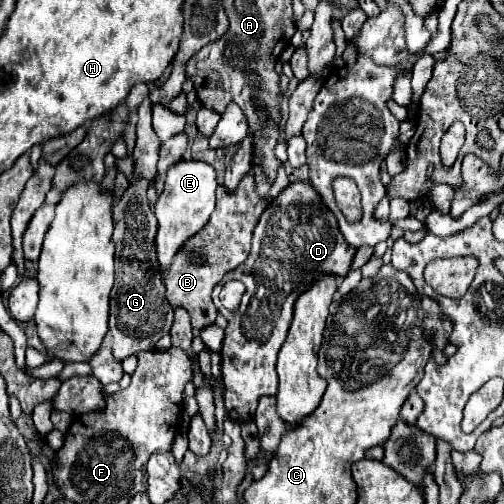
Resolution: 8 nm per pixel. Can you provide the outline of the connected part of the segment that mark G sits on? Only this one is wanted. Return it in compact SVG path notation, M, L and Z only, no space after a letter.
M145 99L137 109L137 145L133 151L135 179L113 207L115 285L111 291L109 333L113 335L113 355L117 361L123 361L129 355L137 355L143 349L155 349L157 341L167 335L173 325L173 307L165 297L165 285L161 281L161 269L157 265L157 219L145 197L147 187L151 187L151 179L157 175L157 153L161 145L159 137L151 127L151 107L153 103Z

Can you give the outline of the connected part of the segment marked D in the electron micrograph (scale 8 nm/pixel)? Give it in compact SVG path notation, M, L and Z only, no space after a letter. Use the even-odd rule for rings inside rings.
M309 181L289 183L269 201L253 231L253 247L247 261L229 271L213 289L213 303L227 319L221 347L221 377L229 417L253 417L259 397L277 393L275 361L287 337L297 297L323 275L345 277L355 253L357 249L345 241L335 215L323 205ZM231 279L239 279L247 287L237 311L227 311L219 301L221 285Z

